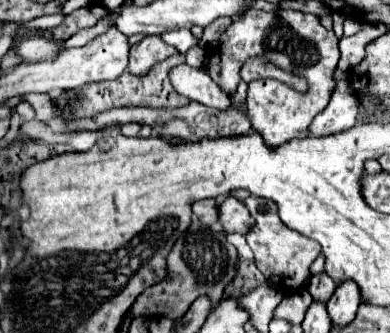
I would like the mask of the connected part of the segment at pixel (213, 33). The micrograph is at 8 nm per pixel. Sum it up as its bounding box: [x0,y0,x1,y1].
[200,17,232,47]

